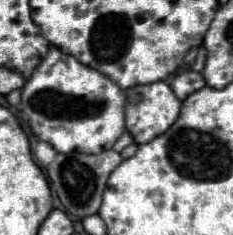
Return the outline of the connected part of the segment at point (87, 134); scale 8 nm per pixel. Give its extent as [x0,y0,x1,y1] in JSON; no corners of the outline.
[22,46,126,154]

